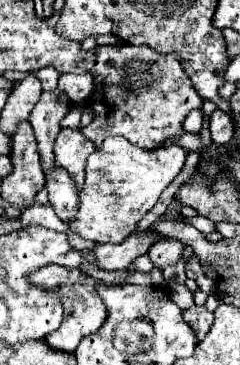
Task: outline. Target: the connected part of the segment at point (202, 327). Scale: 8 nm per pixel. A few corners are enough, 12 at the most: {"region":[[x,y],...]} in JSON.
{"region":[[206,307],[184,311],[184,321],[192,325],[202,341],[212,327],[214,315]]}

